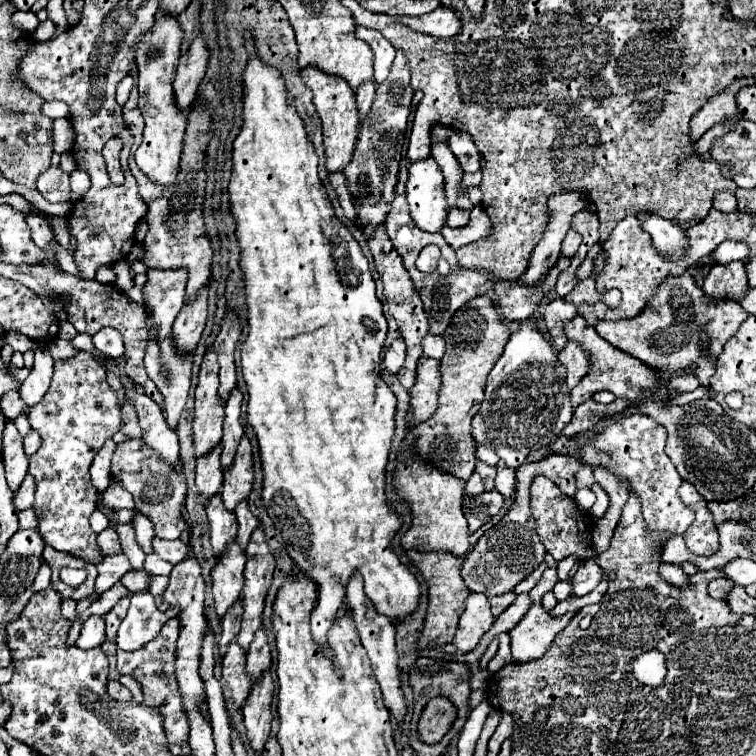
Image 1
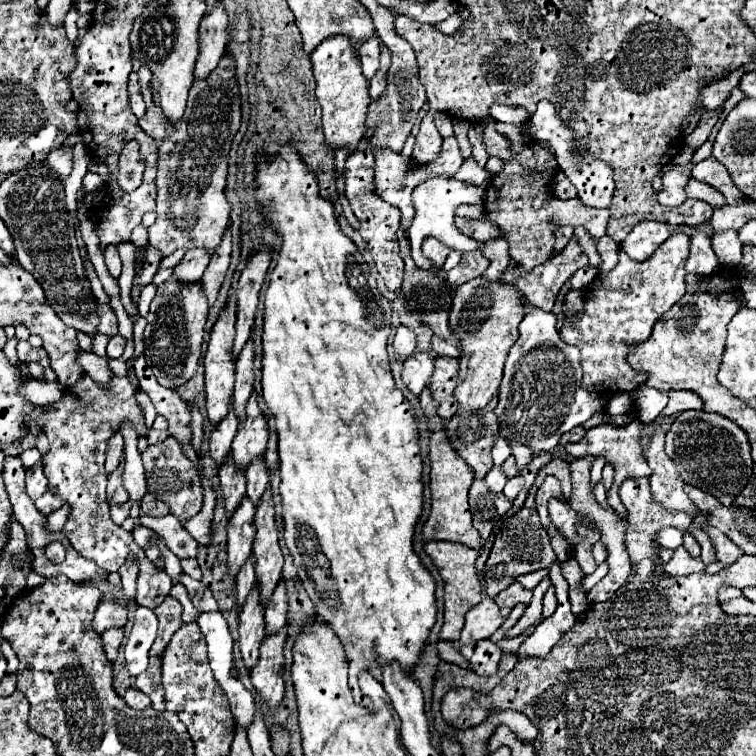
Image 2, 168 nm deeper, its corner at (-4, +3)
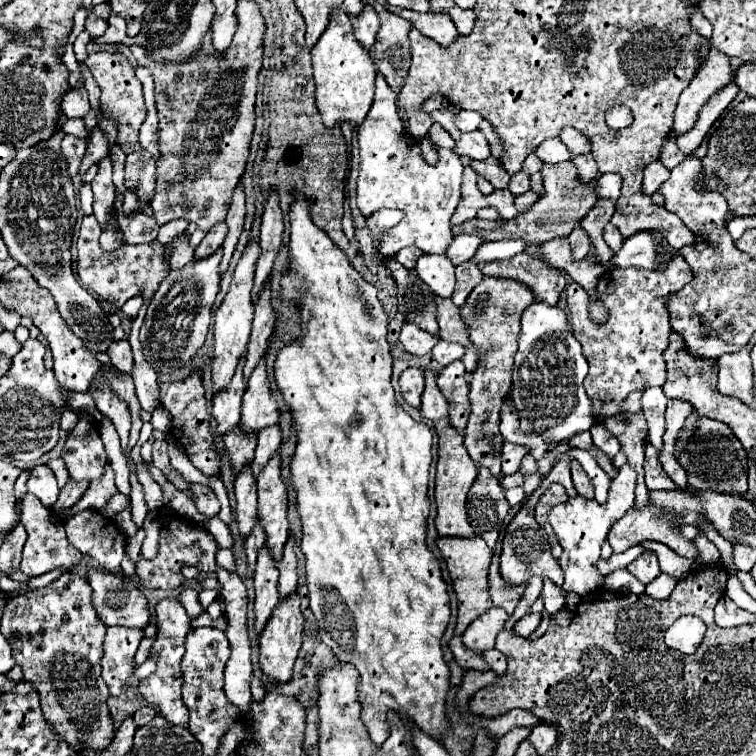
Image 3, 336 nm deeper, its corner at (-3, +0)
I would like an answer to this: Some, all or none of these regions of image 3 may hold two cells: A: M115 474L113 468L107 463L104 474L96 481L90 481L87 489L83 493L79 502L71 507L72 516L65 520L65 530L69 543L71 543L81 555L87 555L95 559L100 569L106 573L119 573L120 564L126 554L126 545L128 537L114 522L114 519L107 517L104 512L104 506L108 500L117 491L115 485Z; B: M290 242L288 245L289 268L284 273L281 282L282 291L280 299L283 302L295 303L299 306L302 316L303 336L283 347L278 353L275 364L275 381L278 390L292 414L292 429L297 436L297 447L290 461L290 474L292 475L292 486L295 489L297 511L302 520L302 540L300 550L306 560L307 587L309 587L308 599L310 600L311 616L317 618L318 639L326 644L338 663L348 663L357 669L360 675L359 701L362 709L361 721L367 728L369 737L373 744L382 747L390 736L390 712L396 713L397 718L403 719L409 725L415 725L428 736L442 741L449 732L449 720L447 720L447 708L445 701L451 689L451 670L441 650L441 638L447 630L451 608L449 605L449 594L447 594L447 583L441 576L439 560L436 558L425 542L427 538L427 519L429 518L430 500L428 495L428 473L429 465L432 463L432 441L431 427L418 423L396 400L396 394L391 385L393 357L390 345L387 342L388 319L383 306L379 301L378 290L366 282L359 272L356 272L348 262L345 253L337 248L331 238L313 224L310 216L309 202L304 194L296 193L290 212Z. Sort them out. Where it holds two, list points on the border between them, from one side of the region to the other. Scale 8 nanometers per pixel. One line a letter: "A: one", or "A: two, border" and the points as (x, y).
A: two, border (103, 512), (94, 508), (88, 508), (79, 510), (72, 515)
B: one

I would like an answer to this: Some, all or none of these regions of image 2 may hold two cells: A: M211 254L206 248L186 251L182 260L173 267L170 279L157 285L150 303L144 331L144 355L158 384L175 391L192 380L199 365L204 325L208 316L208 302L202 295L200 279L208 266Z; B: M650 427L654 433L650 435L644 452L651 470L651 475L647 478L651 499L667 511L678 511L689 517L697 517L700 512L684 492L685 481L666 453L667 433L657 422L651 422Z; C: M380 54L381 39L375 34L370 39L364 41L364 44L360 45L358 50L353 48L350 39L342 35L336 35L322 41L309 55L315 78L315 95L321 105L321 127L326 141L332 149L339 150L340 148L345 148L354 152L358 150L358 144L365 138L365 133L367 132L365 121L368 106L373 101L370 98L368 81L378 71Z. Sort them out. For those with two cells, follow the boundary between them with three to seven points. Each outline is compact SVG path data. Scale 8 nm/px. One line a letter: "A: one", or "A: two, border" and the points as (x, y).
A: two, border (171, 277), (185, 283), (199, 282)
B: one
C: two, border (357, 50), (360, 68), (367, 81)

